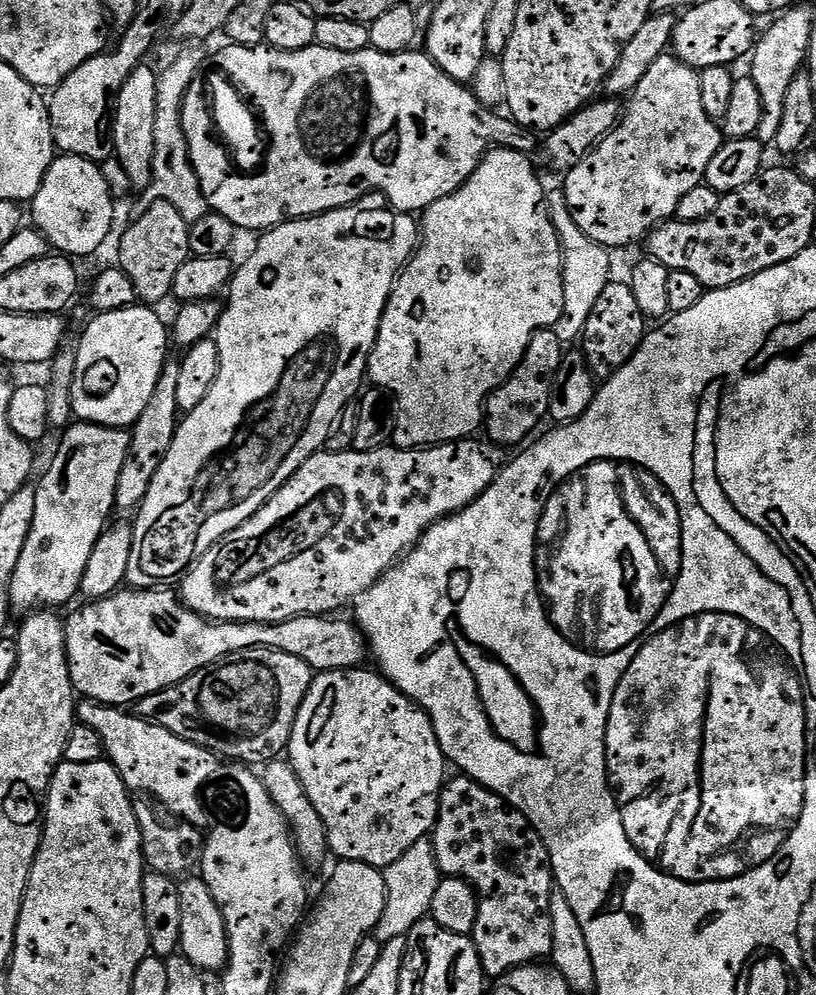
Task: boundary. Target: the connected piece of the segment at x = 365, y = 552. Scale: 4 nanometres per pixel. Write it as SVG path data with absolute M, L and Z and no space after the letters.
M475 439L457 440L450 444L437 444L427 448L398 448L385 446L370 450L369 452L329 452L321 450L295 472L277 492L246 522L242 522L230 534L197 560L187 572L184 573L178 584L178 595L184 605L196 612L205 620L213 622L235 622L237 624L277 624L286 622L295 616L322 616L336 614L339 608L351 605L360 599L365 592L369 592L380 577L392 569L397 562L404 559L410 549L414 548L422 538L422 534L431 524L445 520L448 516L461 512L466 506L474 503L479 496L494 482L498 471L493 445L488 442L475 444Z

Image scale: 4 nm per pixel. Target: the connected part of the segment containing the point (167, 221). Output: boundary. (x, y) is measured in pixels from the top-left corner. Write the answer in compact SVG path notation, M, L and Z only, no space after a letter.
M157 200L129 226L120 240L119 267L134 282L137 301L156 306L159 300L169 299L174 286L174 274L190 258L190 225L170 206L170 202Z

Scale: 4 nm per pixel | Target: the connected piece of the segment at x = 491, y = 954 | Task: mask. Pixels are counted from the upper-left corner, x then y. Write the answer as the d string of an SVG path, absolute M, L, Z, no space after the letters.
M456 774L440 791L440 812L436 816L436 827L432 829L430 839L441 873L448 878L465 880L476 891L478 914L471 938L476 943L485 977L499 978L514 968L543 961L543 956L544 959L551 957L552 863L548 860L548 851L542 838L518 809L469 776Z

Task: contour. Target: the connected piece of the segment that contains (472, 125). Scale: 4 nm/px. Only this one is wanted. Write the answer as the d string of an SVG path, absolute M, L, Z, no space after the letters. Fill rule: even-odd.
M231 42L225 45L225 48L218 49L209 60L205 59L201 63L199 72L190 82L184 95L184 105L180 107L180 125L186 134L194 174L198 174L198 182L202 186L202 194L209 209L225 216L240 230L249 228L250 231L256 232L255 234L260 234L269 228L284 224L287 220L303 220L306 216L321 216L323 212L347 208L360 202L356 200L362 199L367 192L372 192L375 188L381 188L388 195L387 203L393 209L409 214L423 213L425 208L438 202L449 192L461 188L470 178L470 174L474 174L480 160L490 148L499 146L519 149L520 135L525 135L526 132L521 124L507 115L499 116L499 111L487 108L471 87L447 76L423 50L379 52L377 48L369 46L357 52L343 52L313 46L293 52L281 52L271 46L244 48ZM403 136L408 139L404 145L392 144Z

